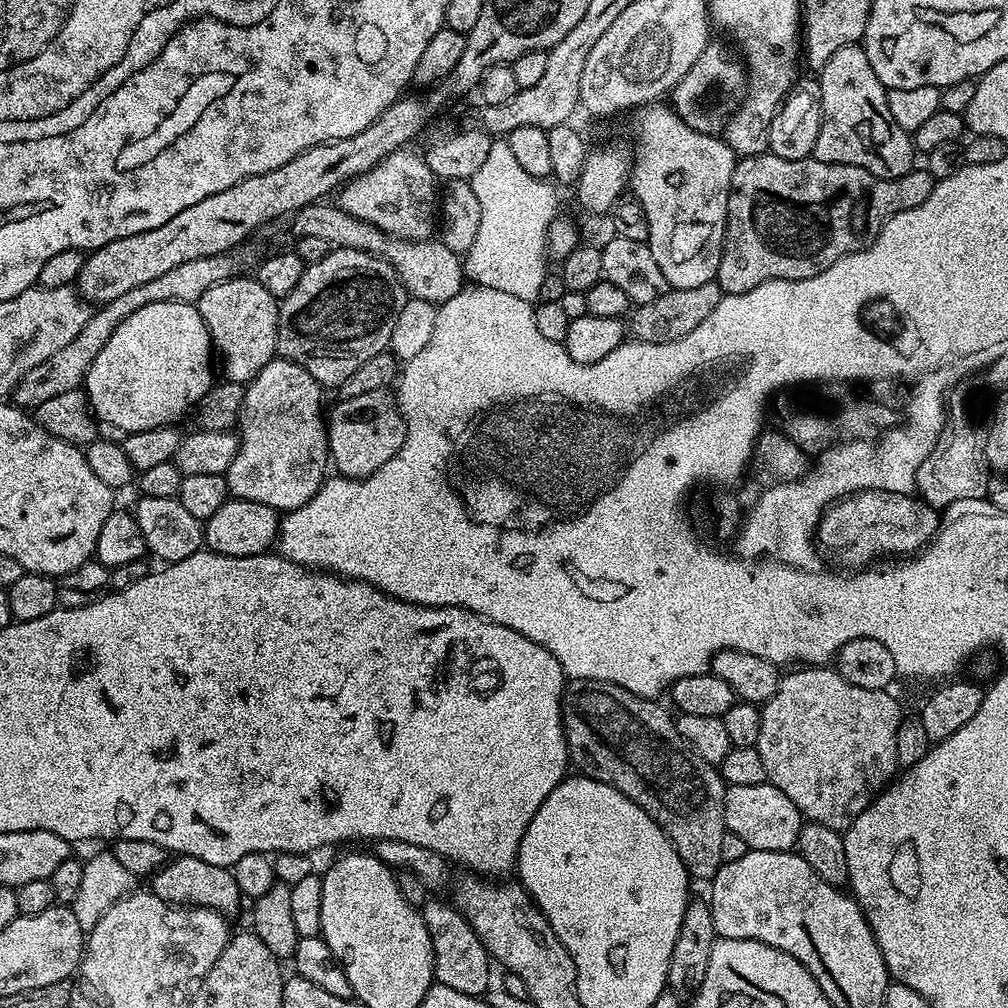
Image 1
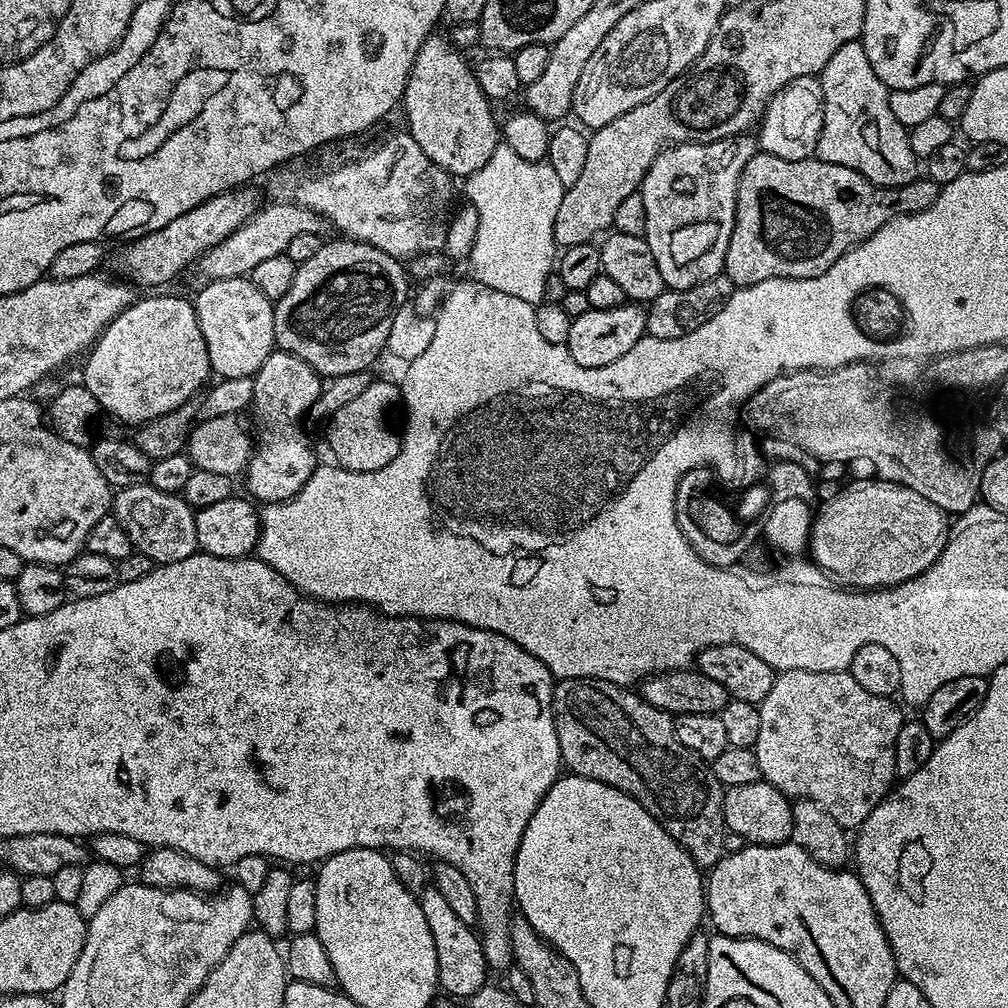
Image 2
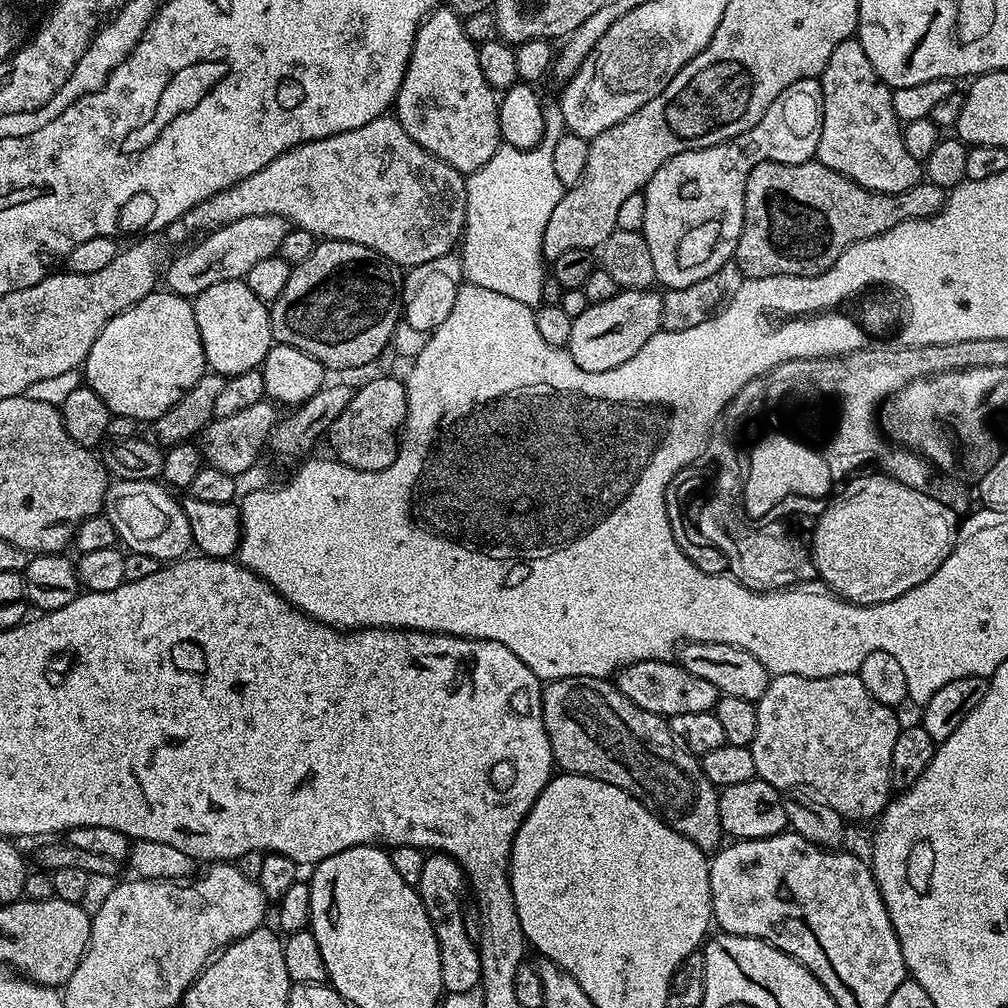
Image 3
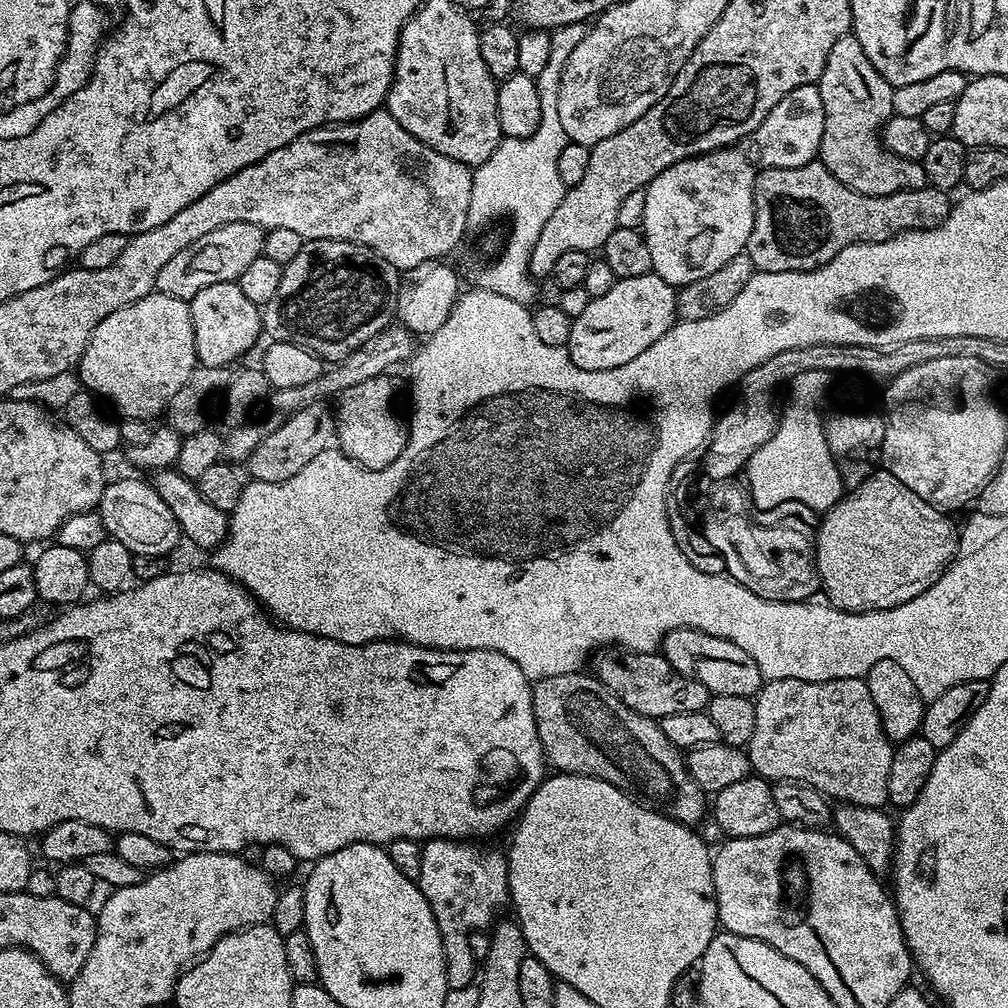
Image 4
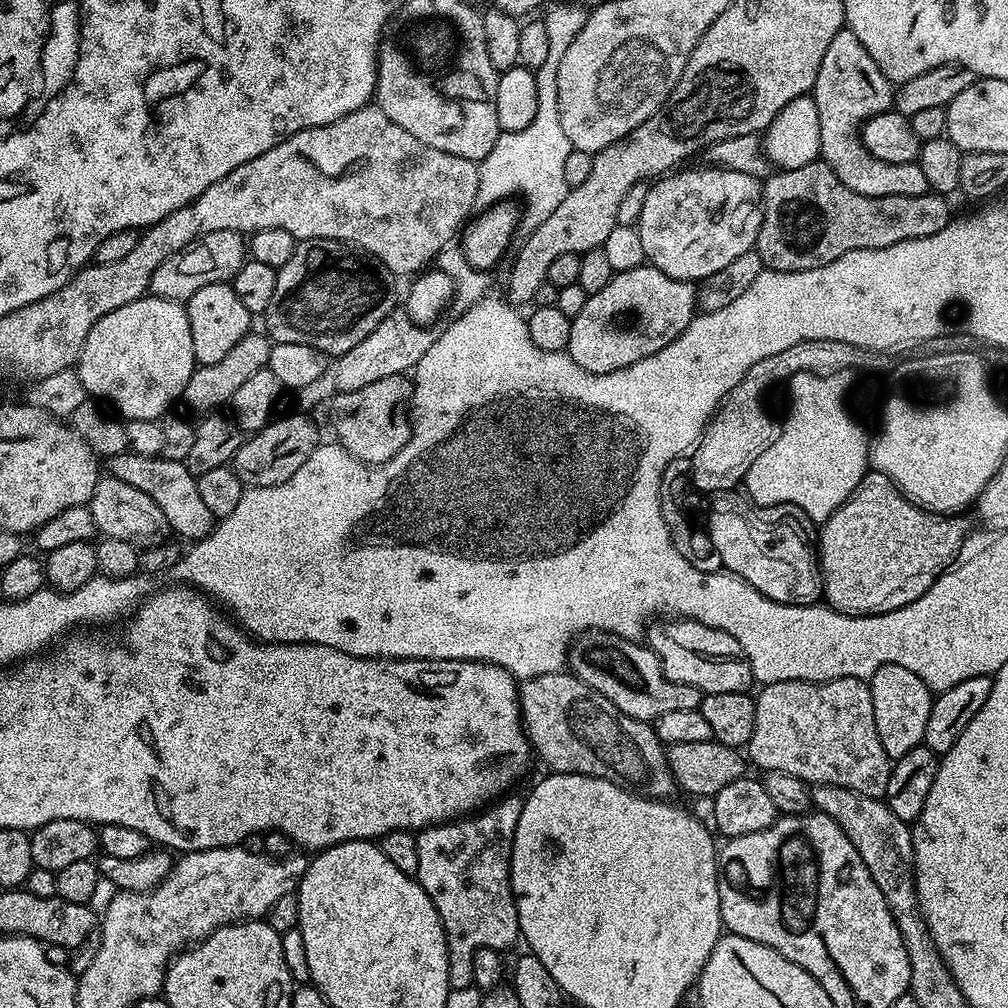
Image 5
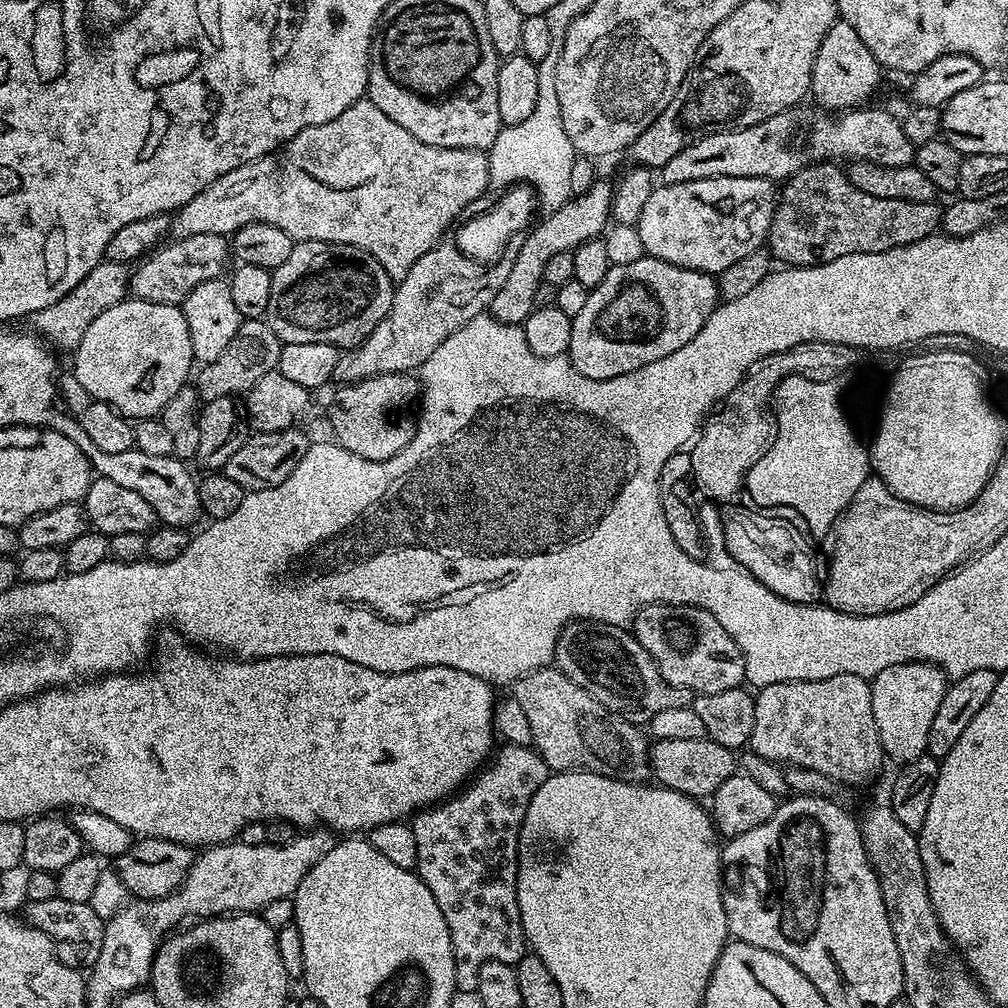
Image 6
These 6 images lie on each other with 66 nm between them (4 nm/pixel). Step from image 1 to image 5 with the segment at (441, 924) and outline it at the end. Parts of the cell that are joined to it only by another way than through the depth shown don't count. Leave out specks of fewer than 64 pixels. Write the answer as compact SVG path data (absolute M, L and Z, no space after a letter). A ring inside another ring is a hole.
M505 794L495 802L489 803L479 814L469 814L463 818L447 821L443 824L432 824L429 828L421 828L416 832L416 841L418 842L418 870L415 879L426 890L430 902L434 902L434 910L438 910L438 918L444 923L444 933L448 943L448 987L470 988L473 987L472 975L474 974L474 952L486 944L487 936L491 934L491 924L509 924L515 926L518 922L518 910L516 909L516 900L512 897L512 847L514 846L514 830L518 826L518 814L522 814L523 799L518 795Z

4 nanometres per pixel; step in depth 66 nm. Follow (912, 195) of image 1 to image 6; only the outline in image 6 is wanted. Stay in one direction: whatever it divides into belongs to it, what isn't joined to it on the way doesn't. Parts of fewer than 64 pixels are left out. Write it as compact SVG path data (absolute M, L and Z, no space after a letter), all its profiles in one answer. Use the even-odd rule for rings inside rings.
M814 162L785 181L766 242L773 259L789 267L812 267L852 253L881 253L933 235L942 224L938 205L874 198L854 186L843 167Z

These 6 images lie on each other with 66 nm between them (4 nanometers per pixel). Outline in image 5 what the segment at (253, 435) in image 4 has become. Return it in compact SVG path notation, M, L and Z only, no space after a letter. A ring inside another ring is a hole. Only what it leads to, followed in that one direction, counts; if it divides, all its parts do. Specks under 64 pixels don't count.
M393 310L354 350L346 350L346 354L335 357L322 370L319 378L314 378L310 386L302 386L296 393L296 400L301 409L312 410L319 404L335 401L341 394L350 394L350 390L362 390L362 386L370 386L370 382L379 382L381 378L402 376L411 373L418 362L422 362L422 354L430 350L434 336L425 325L416 324L404 310Z

